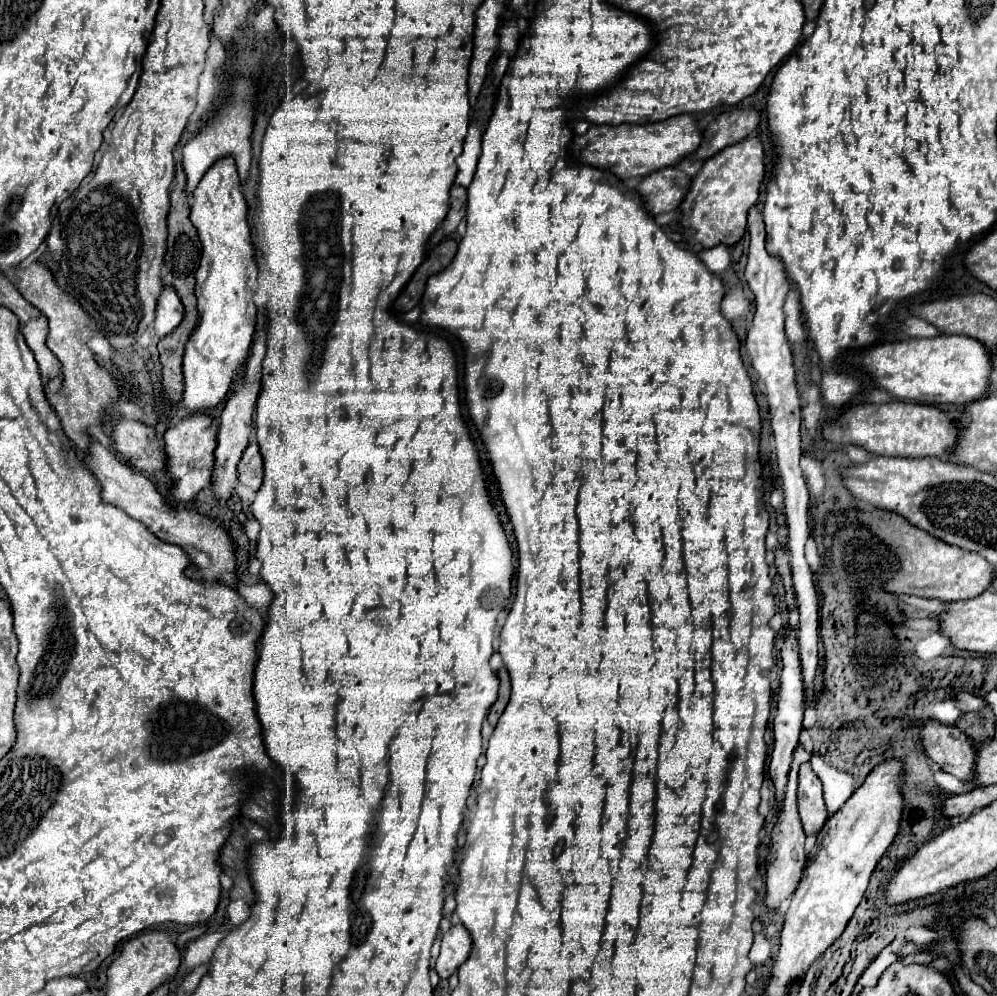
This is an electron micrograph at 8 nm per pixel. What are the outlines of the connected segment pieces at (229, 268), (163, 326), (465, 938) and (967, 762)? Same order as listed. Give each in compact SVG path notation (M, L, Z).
M231 156L217 160L205 172L201 182L193 190L189 220L197 228L203 252L201 252L199 268L195 272L195 278L197 278L195 296L199 302L199 324L193 330L193 334L185 346L185 356L183 356L185 392L183 392L181 404L187 408L189 414L197 414L197 412L207 412L207 410L215 408L227 396L235 376L241 372L241 368L249 356L249 348L251 348L253 334L255 334L257 308L253 304L253 294L259 288L257 264L253 260L253 246L251 246L251 236L249 236L249 226L247 226L247 204L241 194L241 180L237 174L235 160Z
M163 288L159 302L157 302L157 318L155 318L155 332L159 338L165 338L173 332L183 318L183 304L173 288Z
M455 924L441 940L441 952L435 960L435 970L443 980L457 972L457 968L469 958L473 940L463 924Z
M927 720L921 730L925 754L943 766L945 772L957 776L963 782L975 780L977 750L963 730L947 726L937 720Z

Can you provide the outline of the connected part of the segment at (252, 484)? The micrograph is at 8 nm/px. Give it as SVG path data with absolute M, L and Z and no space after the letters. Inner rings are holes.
M251 442L245 448L237 469L238 480L241 484L245 484L253 490L259 490L261 480L263 480L263 458L257 442Z

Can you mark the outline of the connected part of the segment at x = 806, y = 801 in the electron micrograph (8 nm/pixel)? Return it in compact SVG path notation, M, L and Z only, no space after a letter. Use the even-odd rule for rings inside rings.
M803 764L799 768L797 804L799 804L799 816L801 816L801 822L803 822L805 834L807 836L819 834L829 814L827 814L825 800L823 800L821 780L811 770L811 764Z

